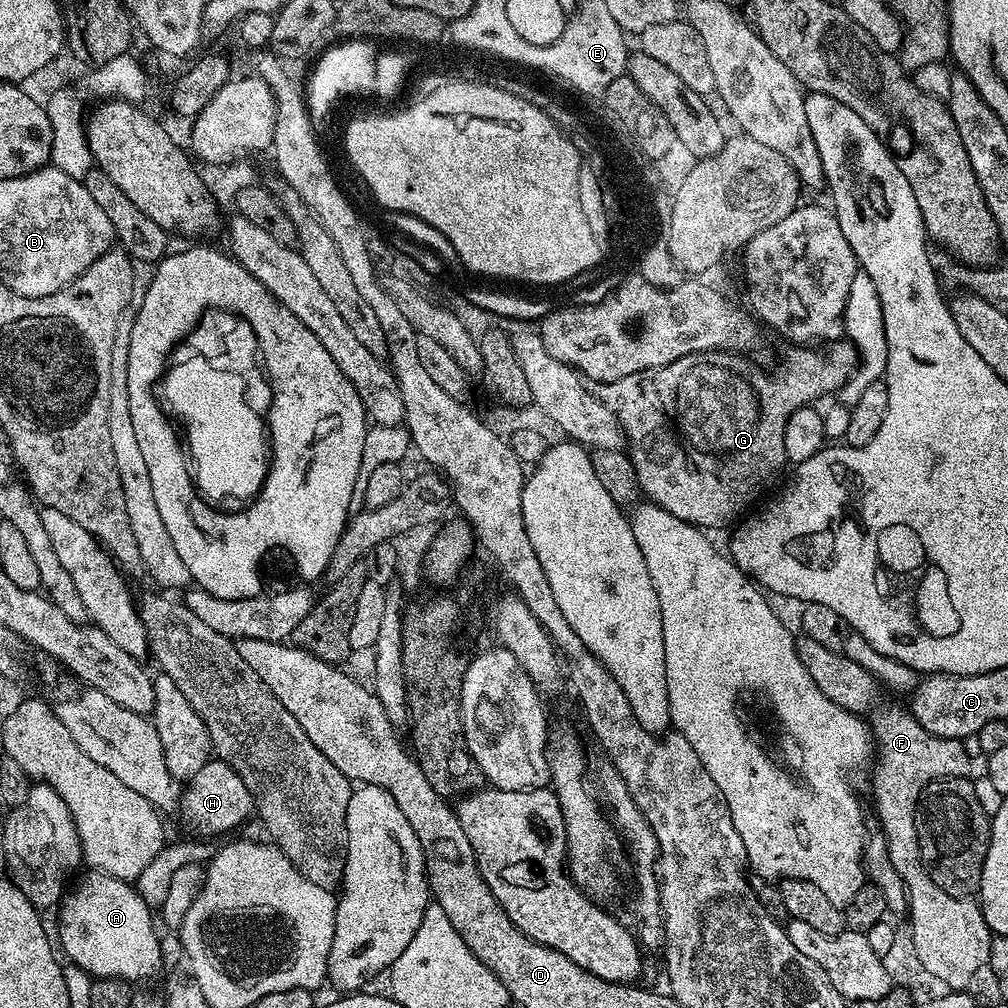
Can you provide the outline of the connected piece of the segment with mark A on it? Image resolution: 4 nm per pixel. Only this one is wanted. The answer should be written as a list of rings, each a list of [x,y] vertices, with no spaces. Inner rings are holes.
[[[91,870],[85,871],[85,876],[81,875],[79,879],[75,881],[74,887],[71,890],[65,891],[59,905],[58,913],[60,912],[60,944],[58,940],[58,948],[61,953],[64,952],[77,964],[81,973],[87,974],[93,978],[107,978],[110,980],[122,980],[125,982],[133,982],[132,980],[148,980],[155,974],[159,968],[162,968],[162,957],[160,954],[160,936],[156,928],[152,925],[152,913],[153,909],[143,900],[140,893],[135,887],[127,880],[119,880],[114,878],[110,874],[102,874],[101,872],[94,872]]]

